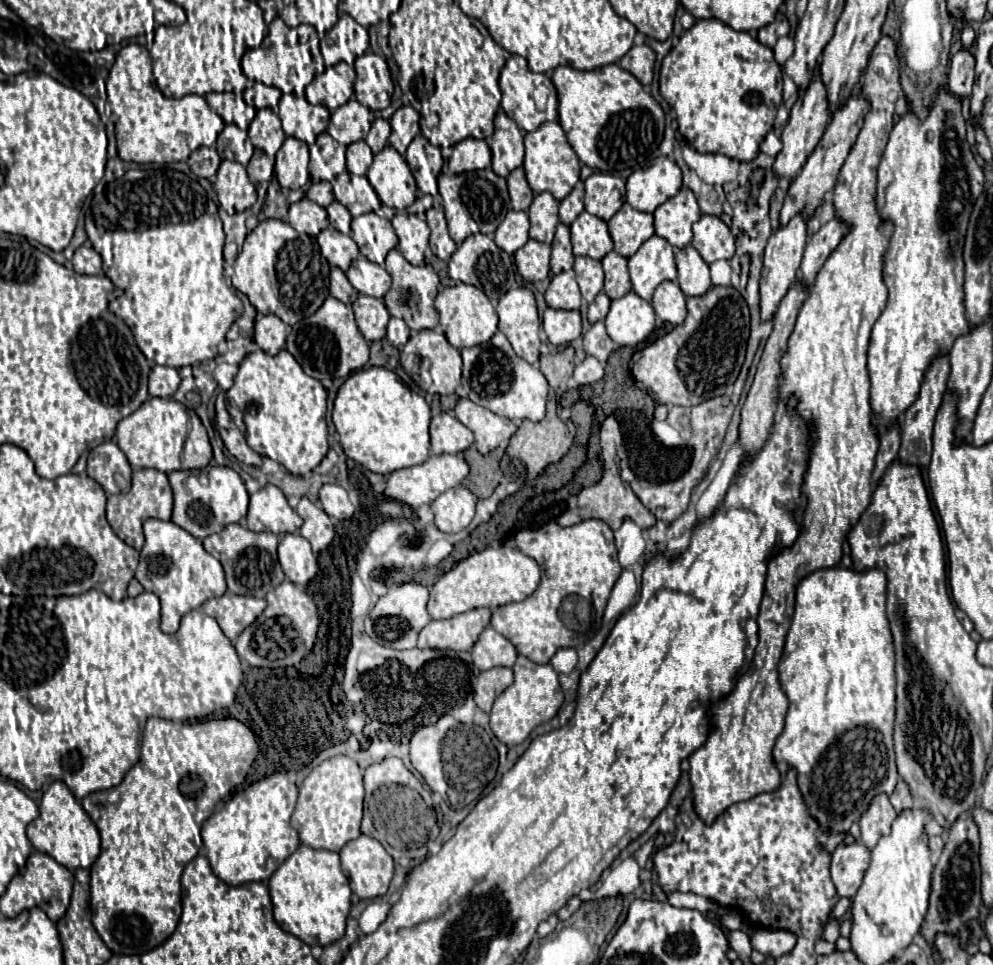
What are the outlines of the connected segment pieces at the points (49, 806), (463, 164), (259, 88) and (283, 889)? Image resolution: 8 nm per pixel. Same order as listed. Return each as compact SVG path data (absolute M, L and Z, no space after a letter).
M55 780L43 794L39 804L39 816L27 826L27 838L39 852L53 856L69 870L89 868L99 856L99 832L95 824L89 820L67 784L61 780Z
M461 140L453 146L453 154L449 158L449 172L469 172L469 170L481 170L491 166L491 150L485 140Z
M261 82L255 83L243 95L246 103L254 106L257 110L262 108L276 108L281 96L282 92L278 88L267 86Z
M301 844L269 878L269 894L271 894L273 914L275 914L277 924L285 932L303 940L305 944L309 944L309 946L329 946L345 934L345 920L347 920L349 906L351 906L351 888L349 888L347 876L341 870L341 862L339 862L337 852L315 850L315 848L309 848L309 846Z

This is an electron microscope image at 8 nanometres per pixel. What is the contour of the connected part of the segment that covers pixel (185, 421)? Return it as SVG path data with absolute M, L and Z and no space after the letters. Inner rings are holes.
M149 398L137 412L129 414L117 424L117 446L127 456L131 468L155 468L165 474L183 470L181 458L185 452L185 440L191 432L189 410L173 398Z

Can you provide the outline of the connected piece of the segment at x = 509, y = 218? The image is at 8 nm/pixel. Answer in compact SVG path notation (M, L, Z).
M509 210L505 220L495 230L495 240L499 248L505 248L505 252L513 254L529 240L529 218L527 212Z

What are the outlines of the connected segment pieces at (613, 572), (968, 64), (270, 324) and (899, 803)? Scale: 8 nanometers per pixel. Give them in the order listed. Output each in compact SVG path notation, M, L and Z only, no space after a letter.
M597 518L583 520L575 526L561 528L555 521L539 530L519 530L515 534L517 548L531 556L541 568L539 588L523 602L511 602L499 606L491 614L491 626L503 634L519 654L527 656L537 664L547 664L559 648L571 646L571 632L559 620L559 604L567 594L579 594L587 598L595 610L605 610L613 584L621 574L617 562L617 550L613 530Z
M963 48L951 56L951 72L949 72L949 90L961 98L971 94L975 80L975 56L971 50Z
M263 314L255 322L255 342L267 354L277 354L287 340L287 324L273 314Z
M903 780L897 782L897 788L895 788L895 792L891 794L891 804L893 804L893 808L895 808L897 812L913 806L913 798L911 798L909 786L907 786Z

